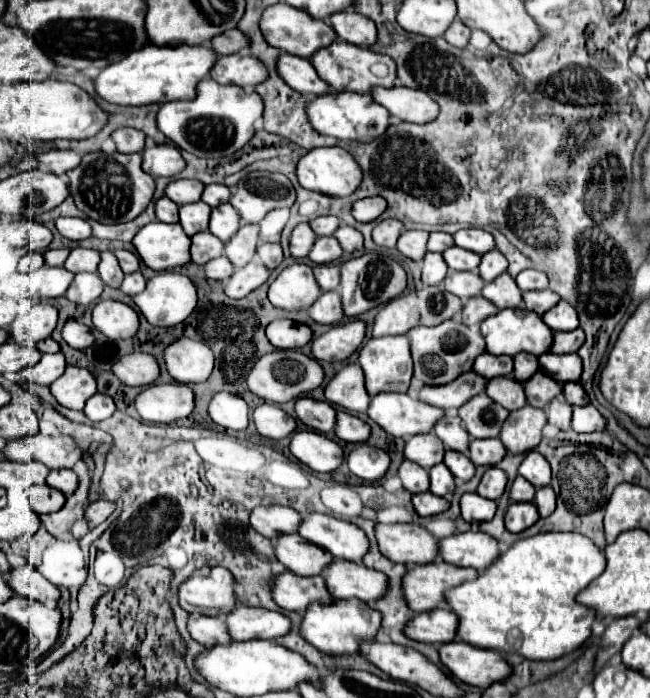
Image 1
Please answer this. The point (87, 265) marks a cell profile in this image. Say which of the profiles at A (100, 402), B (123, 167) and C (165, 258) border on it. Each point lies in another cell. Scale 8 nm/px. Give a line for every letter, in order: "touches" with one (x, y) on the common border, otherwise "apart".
A: apart
B: apart
C: apart

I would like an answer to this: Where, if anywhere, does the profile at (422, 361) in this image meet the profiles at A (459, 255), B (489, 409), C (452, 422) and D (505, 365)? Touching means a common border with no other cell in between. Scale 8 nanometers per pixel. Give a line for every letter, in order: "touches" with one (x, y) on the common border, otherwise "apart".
A: apart
B: apart
C: apart
D: touches (476, 357)

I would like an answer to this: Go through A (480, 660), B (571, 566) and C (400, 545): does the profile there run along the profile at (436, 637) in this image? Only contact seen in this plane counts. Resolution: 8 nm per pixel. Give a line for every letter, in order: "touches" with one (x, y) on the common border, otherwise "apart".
A: touches (446, 642)
B: touches (456, 615)
C: apart

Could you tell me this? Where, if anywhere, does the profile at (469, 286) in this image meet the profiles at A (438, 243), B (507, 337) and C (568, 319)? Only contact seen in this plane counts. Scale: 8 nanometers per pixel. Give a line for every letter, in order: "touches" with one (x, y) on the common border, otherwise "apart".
A: apart
B: apart
C: apart

